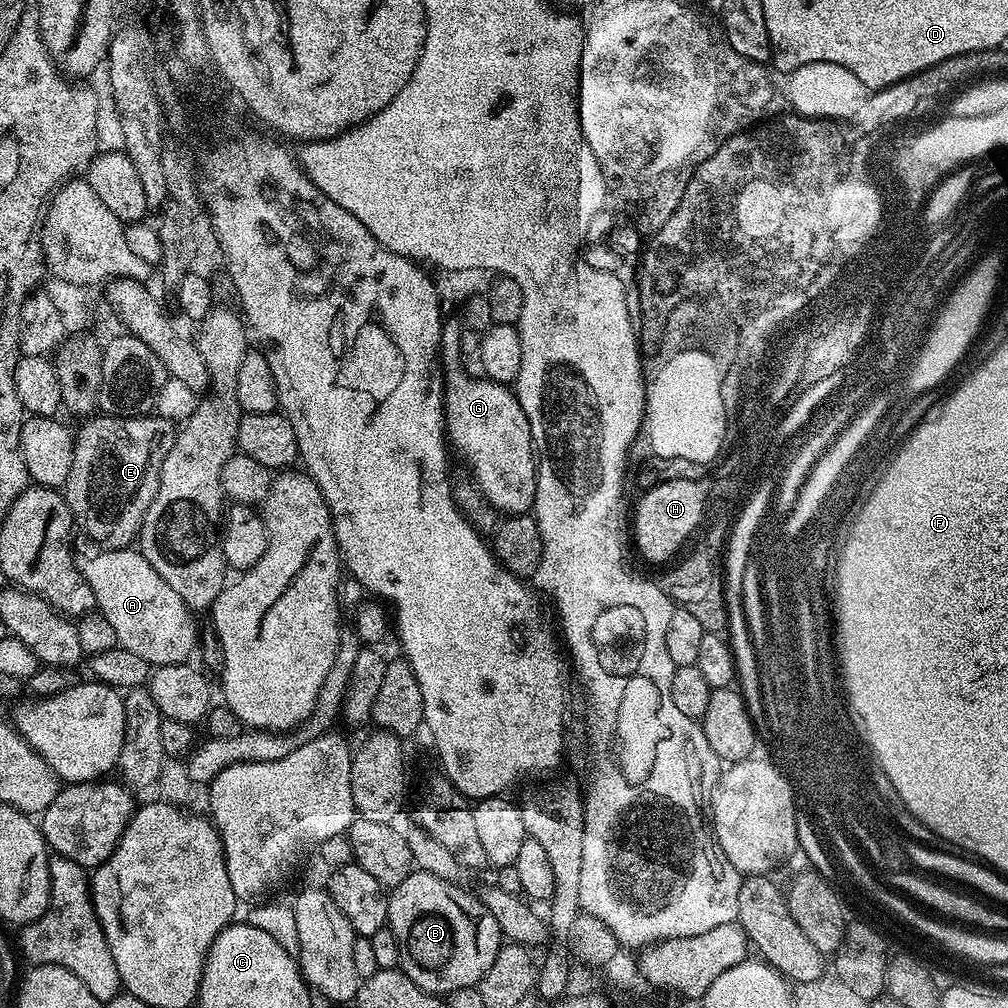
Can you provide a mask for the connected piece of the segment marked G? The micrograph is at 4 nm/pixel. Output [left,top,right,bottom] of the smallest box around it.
[440,319,536,514]

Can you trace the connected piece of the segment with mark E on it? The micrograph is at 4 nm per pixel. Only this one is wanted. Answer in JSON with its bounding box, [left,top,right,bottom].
[62,415,178,548]

